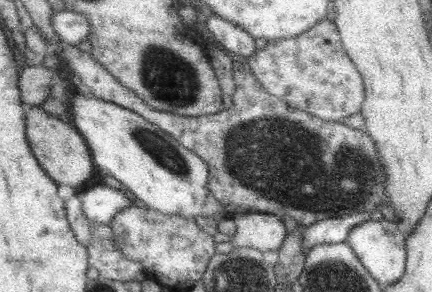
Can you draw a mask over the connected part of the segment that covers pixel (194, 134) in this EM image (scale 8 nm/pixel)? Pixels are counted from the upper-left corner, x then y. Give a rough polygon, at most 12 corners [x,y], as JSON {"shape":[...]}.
{"shape":[[50,42],[94,96],[201,157],[224,213],[307,226],[387,203],[365,131],[232,66],[232,107],[158,111]]}

